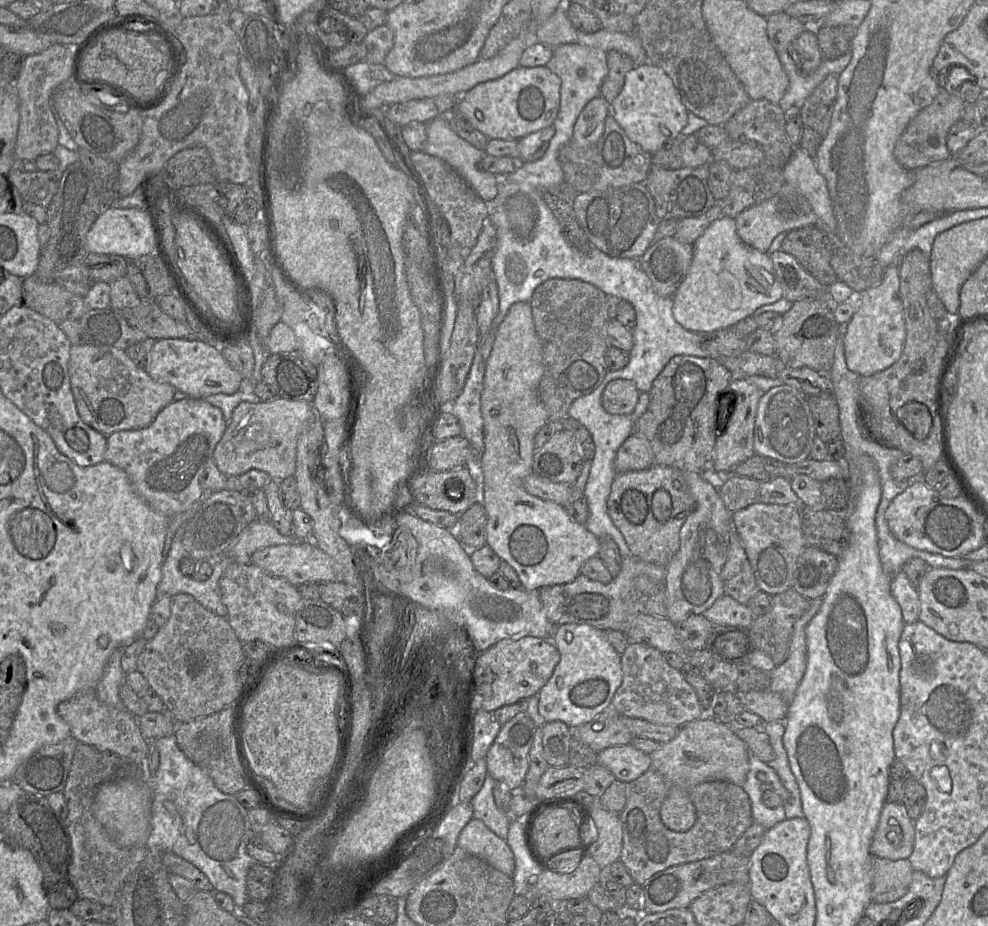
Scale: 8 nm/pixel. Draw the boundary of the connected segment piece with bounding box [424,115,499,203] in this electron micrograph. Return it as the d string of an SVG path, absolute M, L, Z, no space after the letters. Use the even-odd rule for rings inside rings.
M438 115L426 124L427 143L424 152L445 161L457 171L476 194L485 202L492 201L498 193L499 178L482 167L484 151L481 151L458 136L450 127L445 115Z

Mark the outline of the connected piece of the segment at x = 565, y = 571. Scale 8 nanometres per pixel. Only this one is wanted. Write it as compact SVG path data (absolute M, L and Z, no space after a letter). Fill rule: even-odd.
M529 302L514 303L496 332L486 362L481 395L485 447L477 460L484 478L480 502L487 516L486 545L516 571L521 587L528 591L572 582L580 574L583 563L597 556L600 548L599 539L585 525L572 520L563 506L531 495L523 486L524 478L533 473L535 436L549 421L547 410L539 397L543 373L542 343L535 330L531 305Z

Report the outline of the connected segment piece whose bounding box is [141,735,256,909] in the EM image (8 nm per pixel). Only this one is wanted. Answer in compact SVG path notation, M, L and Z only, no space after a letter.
M175 735L155 740L160 756L156 772L150 776L141 771L141 777L152 791L151 833L147 848L151 852L172 851L176 855L195 865L210 881L214 891L230 895L235 908L242 908L249 900L246 880L250 867L256 863L247 851L249 840L253 836L248 810L243 807L235 795L220 791L213 780L179 748Z

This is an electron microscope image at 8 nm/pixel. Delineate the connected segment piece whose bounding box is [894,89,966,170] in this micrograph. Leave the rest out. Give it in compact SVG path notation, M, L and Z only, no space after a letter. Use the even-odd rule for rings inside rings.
M941 89L932 103L909 122L899 137L894 148L894 156L897 162L905 169L918 170L948 160L951 154L947 149L947 135L950 128L962 120L965 105L960 98Z

